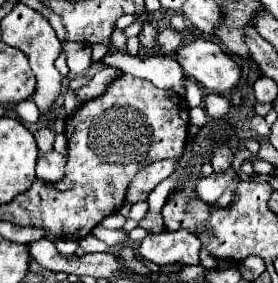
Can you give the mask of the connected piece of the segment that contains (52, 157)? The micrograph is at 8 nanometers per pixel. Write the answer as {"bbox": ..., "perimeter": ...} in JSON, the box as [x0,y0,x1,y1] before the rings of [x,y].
{"bbox":[36,150,66,182],"perimeter":[[[52,150],[52,152],[38,152],[36,160],[36,176],[46,182],[58,182],[64,176],[66,156]]]}

